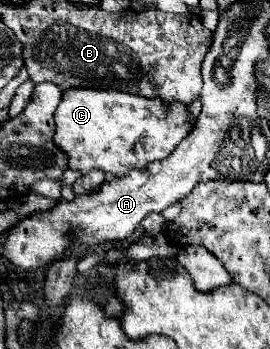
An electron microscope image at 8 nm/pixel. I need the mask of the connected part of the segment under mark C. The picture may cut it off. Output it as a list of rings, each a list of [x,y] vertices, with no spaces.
[[[66,89],[54,113],[54,121],[54,143],[68,157],[68,165],[82,175],[90,169],[102,169],[124,177],[130,169],[144,169],[152,161],[166,159],[192,131],[186,105],[178,105],[176,101],[166,105],[158,99],[116,89]]]

